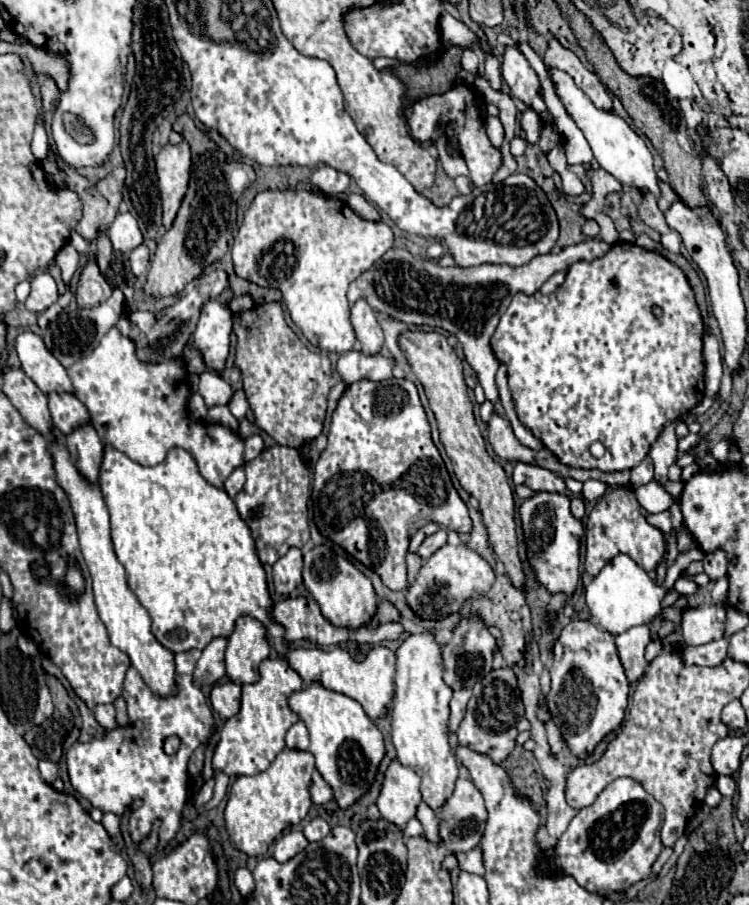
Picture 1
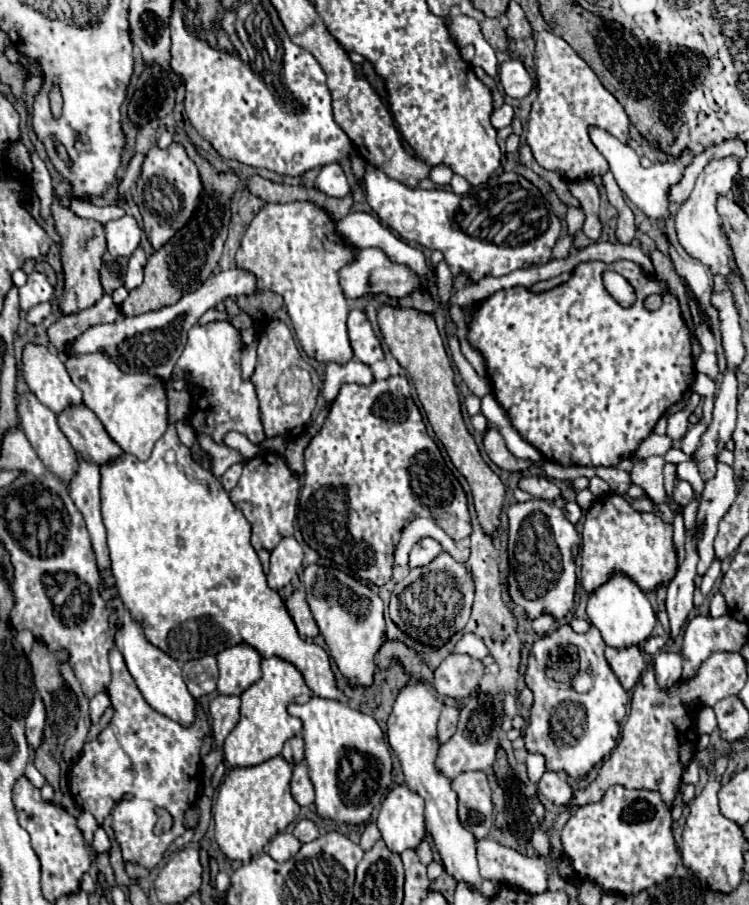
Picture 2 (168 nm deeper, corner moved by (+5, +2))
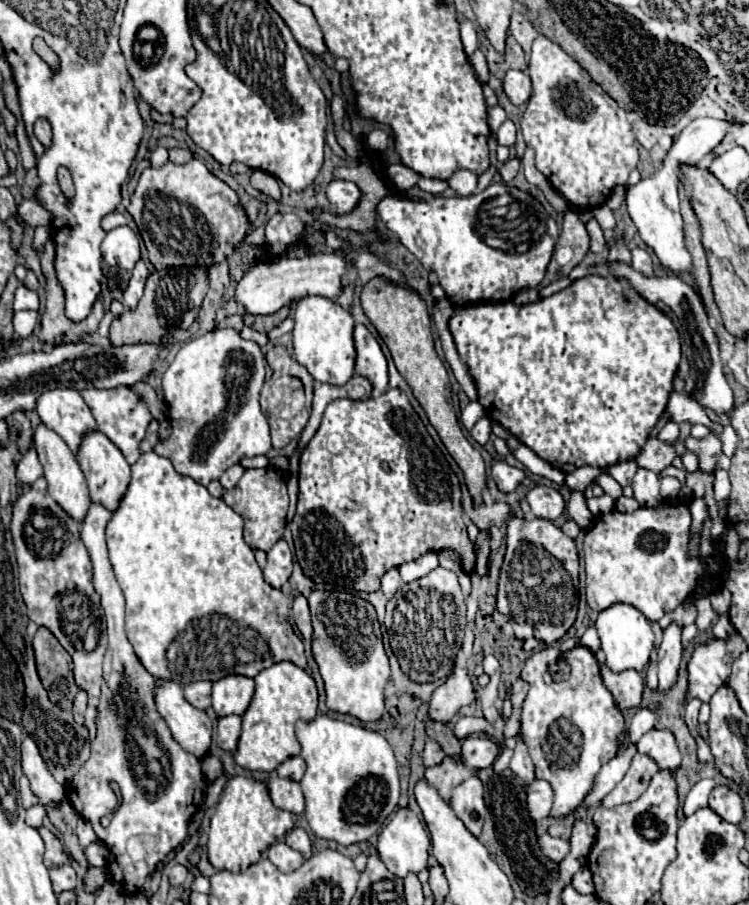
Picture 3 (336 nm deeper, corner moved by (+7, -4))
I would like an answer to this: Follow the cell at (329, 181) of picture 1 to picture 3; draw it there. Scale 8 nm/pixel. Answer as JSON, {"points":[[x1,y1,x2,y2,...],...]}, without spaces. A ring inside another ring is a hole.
{"points":[[332,179,326,187,326,197,328,201,338,209,336,213,348,213,350,209,354,209,354,205,358,203,360,197,360,189,352,183,352,181,340,181,340,179]]}

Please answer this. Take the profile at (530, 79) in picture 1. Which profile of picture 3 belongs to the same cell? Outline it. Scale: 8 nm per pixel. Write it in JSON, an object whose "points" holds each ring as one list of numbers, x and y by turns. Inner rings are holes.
{"points":[[508,71,504,77,504,93,514,105,522,105,532,95,532,81,524,71]]}

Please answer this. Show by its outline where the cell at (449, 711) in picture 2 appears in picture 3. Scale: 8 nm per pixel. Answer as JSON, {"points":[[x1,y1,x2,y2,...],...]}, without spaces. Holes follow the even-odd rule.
{"points":[[428,739,428,741,426,741,424,755,422,755,426,767,430,767,430,765,438,765,438,761,442,761,444,755,446,755,446,753,442,751,442,747,440,747,438,741,434,741,434,739]]}

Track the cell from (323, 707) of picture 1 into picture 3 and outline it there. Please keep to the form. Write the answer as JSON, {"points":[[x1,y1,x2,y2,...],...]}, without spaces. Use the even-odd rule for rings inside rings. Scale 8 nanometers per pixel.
{"points":[[328,715,296,723,306,773,300,787,306,797,306,819,320,839,352,845,370,839,382,829,398,805,400,781,394,751,388,741,370,729,350,725]]}

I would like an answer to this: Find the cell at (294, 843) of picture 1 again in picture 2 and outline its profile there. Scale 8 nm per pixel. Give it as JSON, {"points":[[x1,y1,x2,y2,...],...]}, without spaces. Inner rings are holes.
{"points":[[280,833,270,841,270,857,278,863,284,863,288,859,292,859,298,851,300,851,302,843,292,835,292,833]]}

